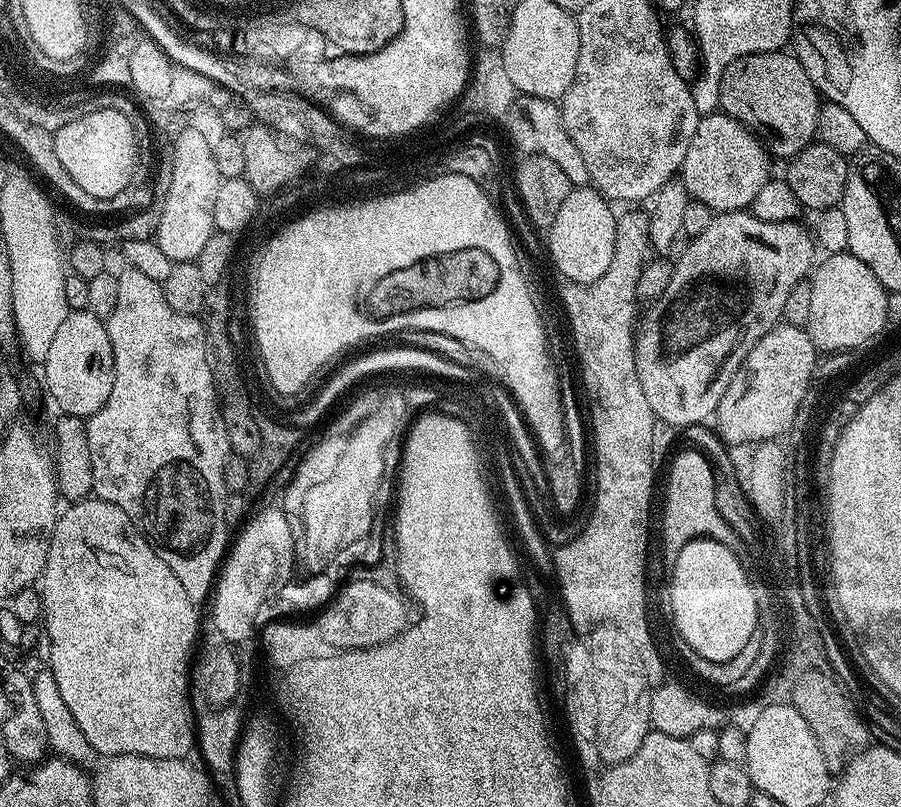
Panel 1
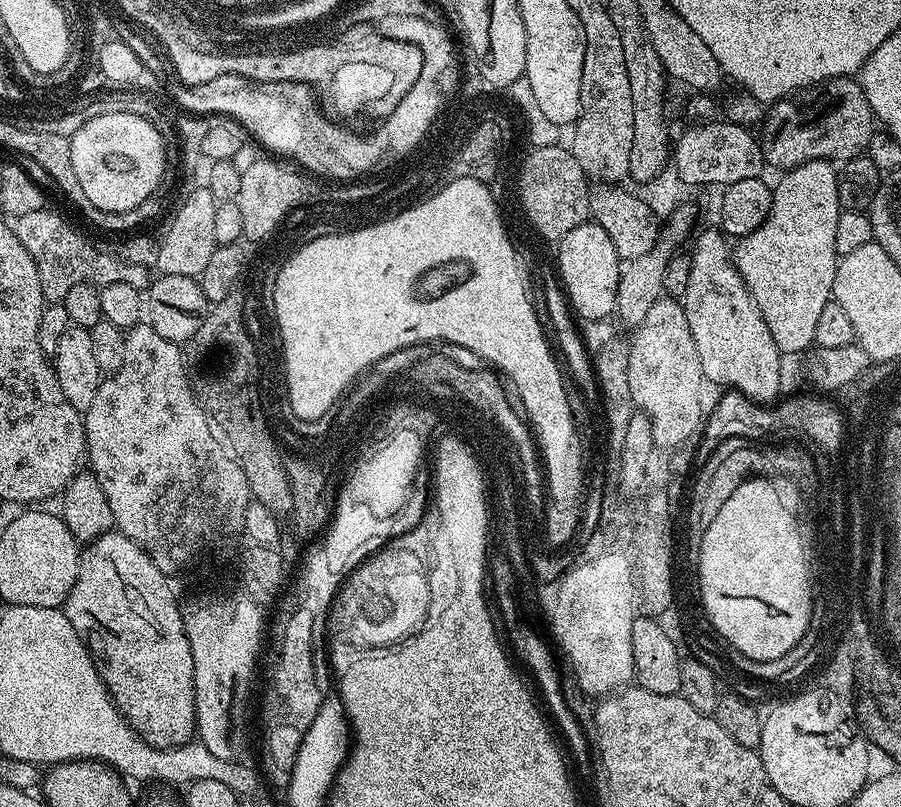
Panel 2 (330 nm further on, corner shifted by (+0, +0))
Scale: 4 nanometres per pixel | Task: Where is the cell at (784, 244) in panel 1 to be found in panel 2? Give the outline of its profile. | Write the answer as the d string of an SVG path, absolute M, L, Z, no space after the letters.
M811 160L797 168L787 169L781 176L784 177L775 181L772 190L772 205L766 222L762 222L762 226L758 226L754 234L746 234L735 241L736 246L734 244L731 249L731 260L744 279L753 302L760 308L761 316L777 344L777 350L781 354L807 353L814 344L814 329L818 326L818 317L832 299L838 263L834 250L834 234L842 211L838 198L838 168L831 160Z

